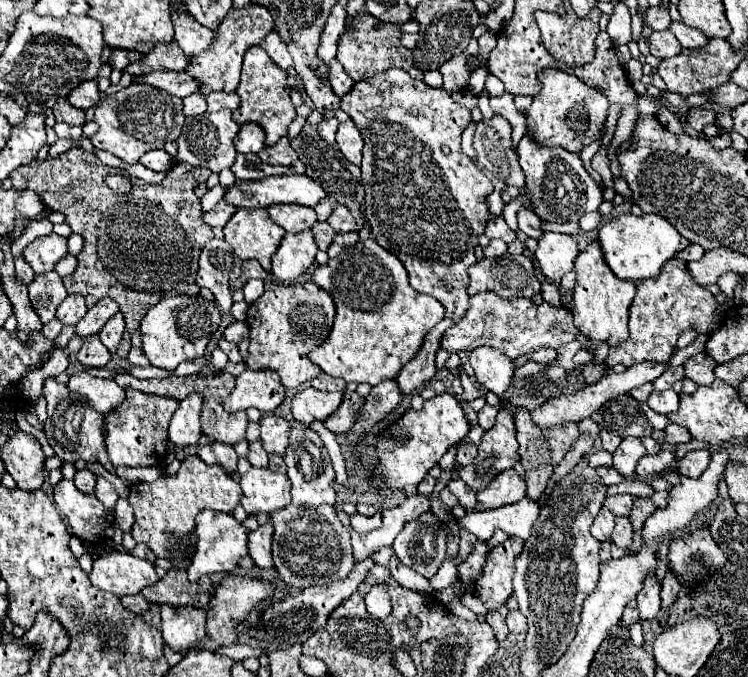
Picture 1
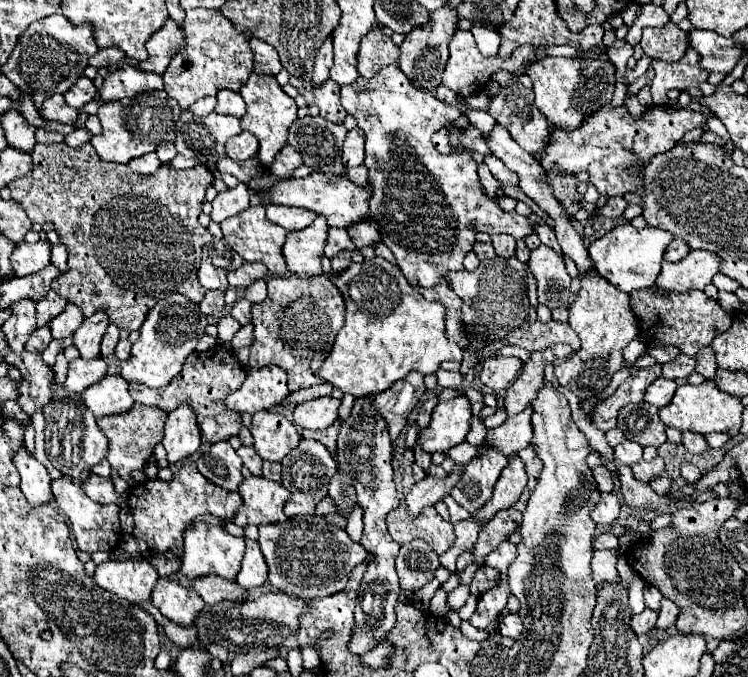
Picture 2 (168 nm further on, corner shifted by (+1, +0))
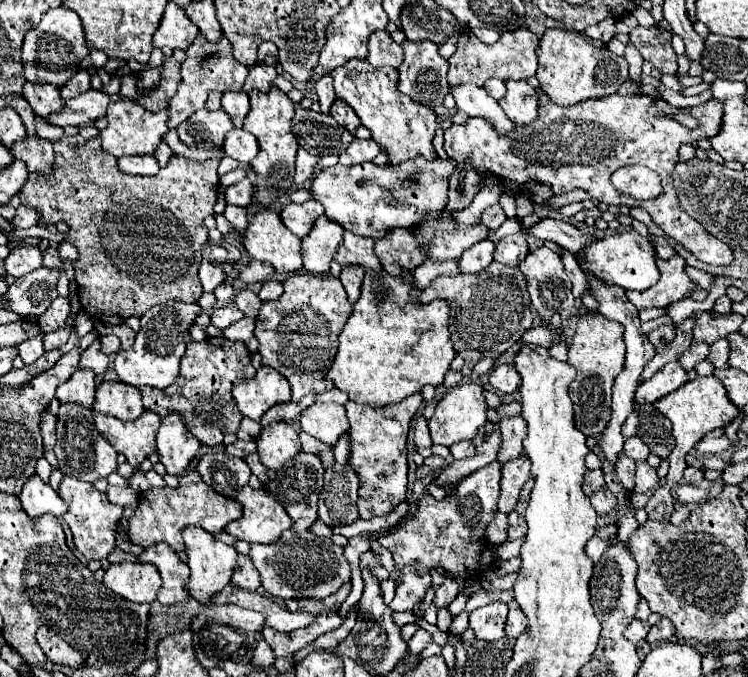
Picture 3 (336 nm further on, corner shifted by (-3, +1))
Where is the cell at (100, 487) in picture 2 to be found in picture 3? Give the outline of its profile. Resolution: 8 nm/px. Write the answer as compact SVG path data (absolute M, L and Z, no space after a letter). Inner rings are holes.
M108 487L106 491L108 499L114 503L114 505L120 505L120 507L130 507L130 509L136 509L138 507L138 493L132 489L132 487Z

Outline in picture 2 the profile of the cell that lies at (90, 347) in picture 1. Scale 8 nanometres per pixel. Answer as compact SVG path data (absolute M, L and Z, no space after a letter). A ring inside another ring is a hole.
M102 356L92 358L90 362L86 362L84 358L74 358L74 362L68 364L68 378L64 382L64 388L68 392L84 392L88 386L96 384L98 380L102 380L102 376L106 376L106 362Z

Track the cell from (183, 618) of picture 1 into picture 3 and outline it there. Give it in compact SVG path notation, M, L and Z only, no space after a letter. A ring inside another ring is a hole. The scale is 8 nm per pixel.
M154 543L152 547L144 549L138 555L138 561L152 563L158 567L158 573L162 575L162 587L158 593L158 601L162 605L172 605L178 601L188 599L186 581L188 581L188 565L178 559L174 549L170 549L166 543Z

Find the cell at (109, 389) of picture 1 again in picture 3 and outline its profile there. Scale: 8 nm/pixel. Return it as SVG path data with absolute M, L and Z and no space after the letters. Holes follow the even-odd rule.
M104 381L96 389L94 411L112 415L122 421L134 421L144 413L144 407L142 407L140 391L136 387L130 387L120 381L116 383Z

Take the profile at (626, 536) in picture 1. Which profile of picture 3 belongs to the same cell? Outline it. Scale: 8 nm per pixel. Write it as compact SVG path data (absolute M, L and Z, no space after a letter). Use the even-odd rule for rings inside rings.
M592 537L588 543L586 543L586 555L596 563L600 559L600 555L608 549L608 541L606 539L600 539L600 537Z

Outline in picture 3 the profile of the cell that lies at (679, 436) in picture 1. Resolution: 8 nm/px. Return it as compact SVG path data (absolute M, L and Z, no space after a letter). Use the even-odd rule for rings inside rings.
M714 429L710 431L706 437L700 439L700 443L696 443L696 451L700 455L708 455L708 453L720 453L720 451L726 451L730 447L730 441L728 437L724 435L724 429Z

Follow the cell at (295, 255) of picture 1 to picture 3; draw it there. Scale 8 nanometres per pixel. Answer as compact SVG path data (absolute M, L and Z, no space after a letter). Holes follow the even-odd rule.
M322 215L314 223L312 231L302 239L304 269L312 275L328 275L330 261L338 251L342 237L344 237L342 225L336 225L336 221L330 221L326 215Z

